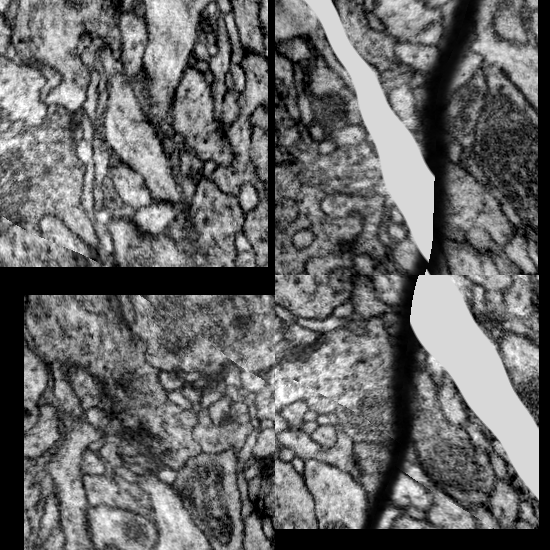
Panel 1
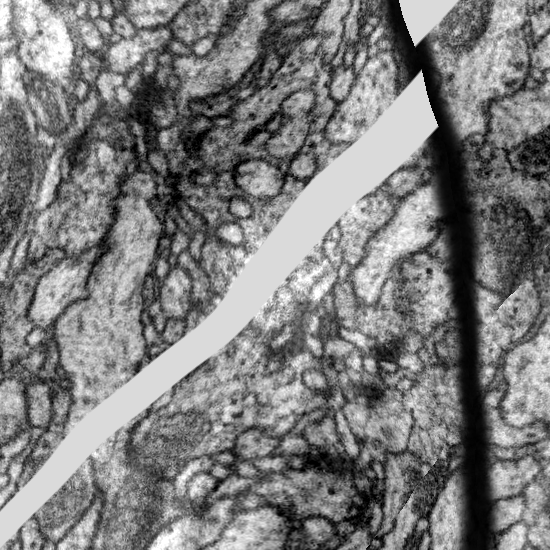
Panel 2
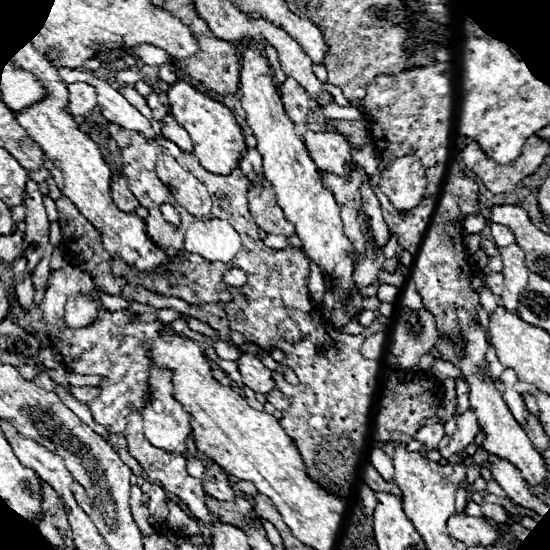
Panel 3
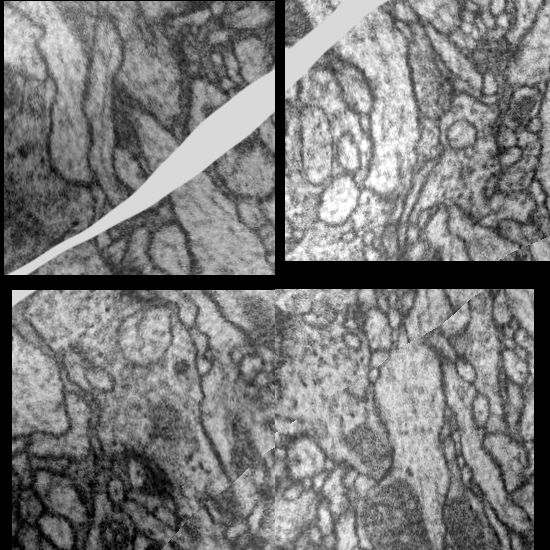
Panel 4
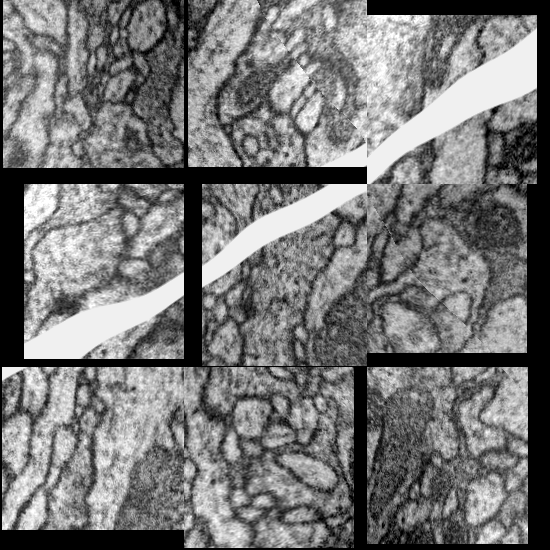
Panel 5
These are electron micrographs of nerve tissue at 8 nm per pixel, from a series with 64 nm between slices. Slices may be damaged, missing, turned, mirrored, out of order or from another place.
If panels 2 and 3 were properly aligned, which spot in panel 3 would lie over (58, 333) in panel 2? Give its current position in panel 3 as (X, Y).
(205, 451)

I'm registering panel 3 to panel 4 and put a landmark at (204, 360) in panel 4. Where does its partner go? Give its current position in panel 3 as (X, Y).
(397, 253)

